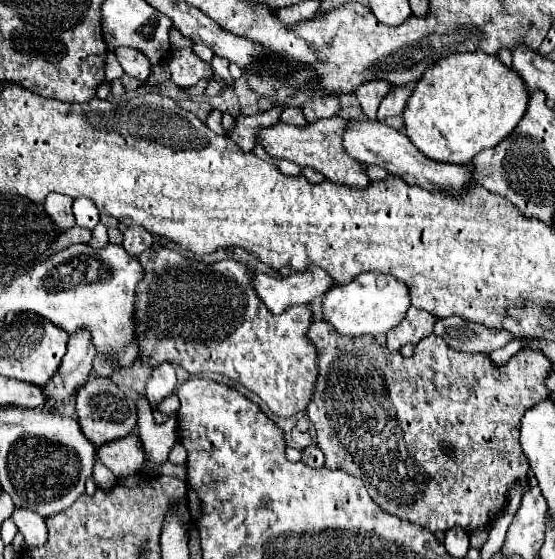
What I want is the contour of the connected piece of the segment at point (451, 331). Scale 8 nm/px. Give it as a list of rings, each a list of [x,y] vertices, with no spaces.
[[[448,317],[446,319],[446,343],[460,351],[494,351],[514,341],[516,337],[508,335],[508,331],[490,329],[480,323],[468,321],[464,317]]]

